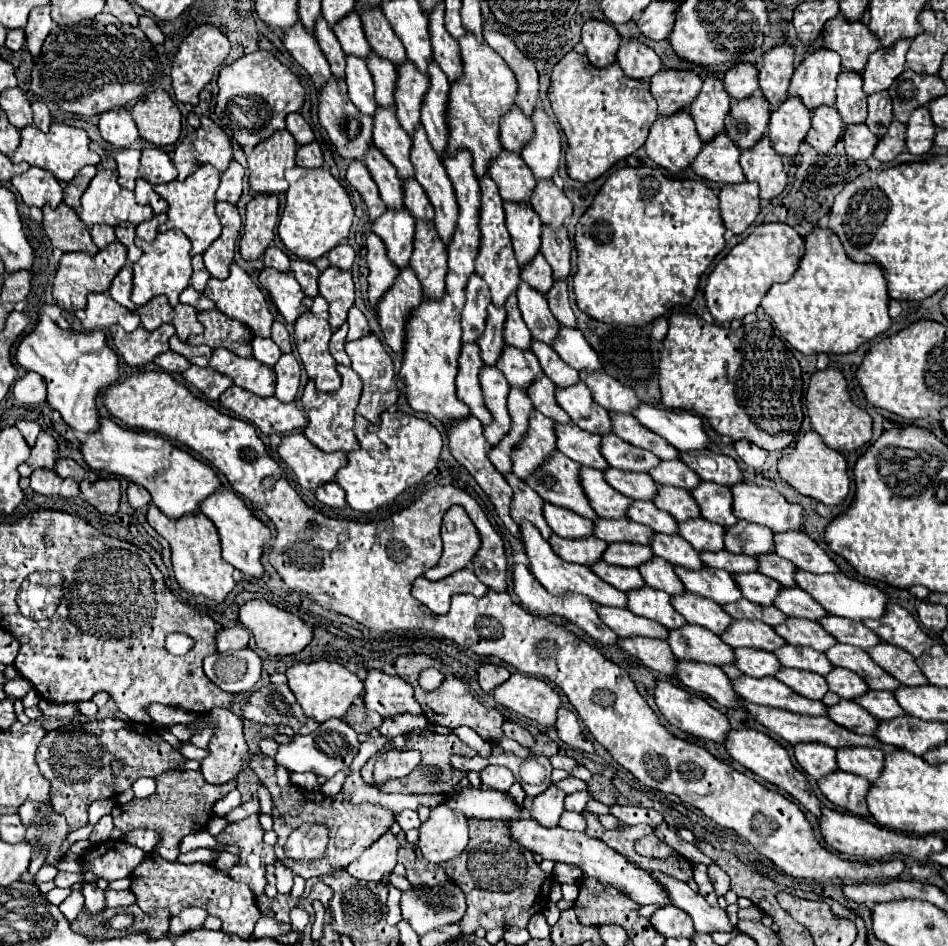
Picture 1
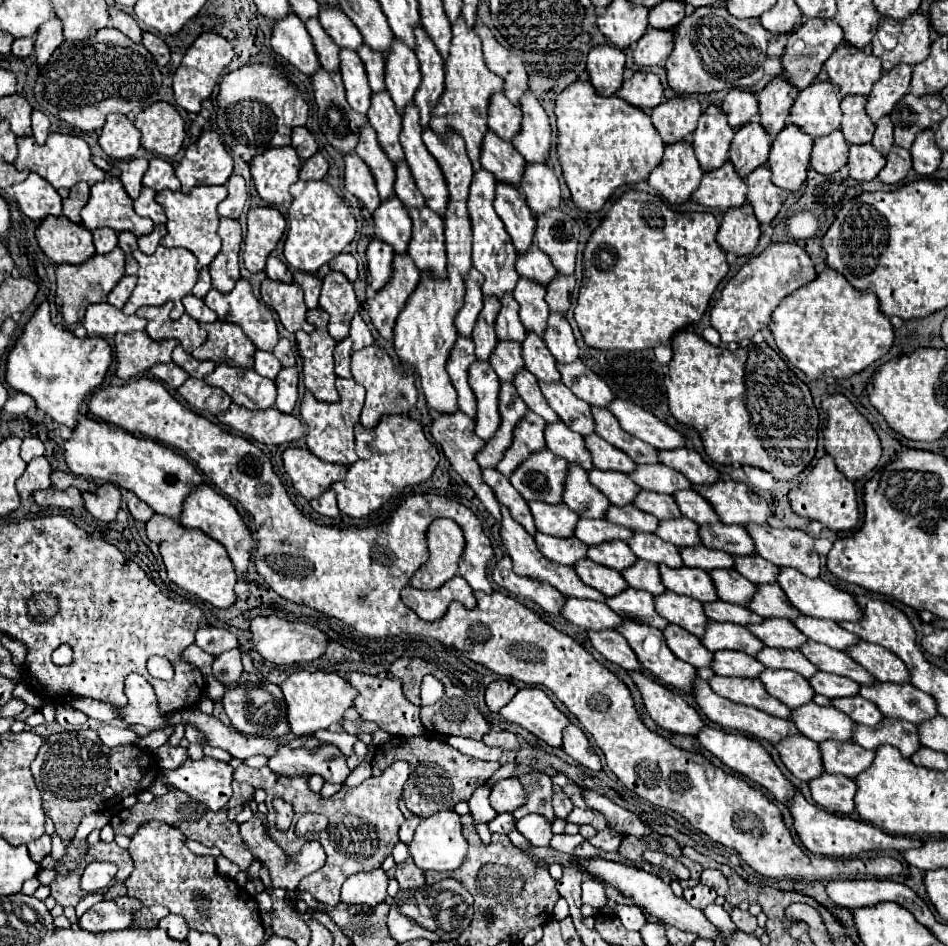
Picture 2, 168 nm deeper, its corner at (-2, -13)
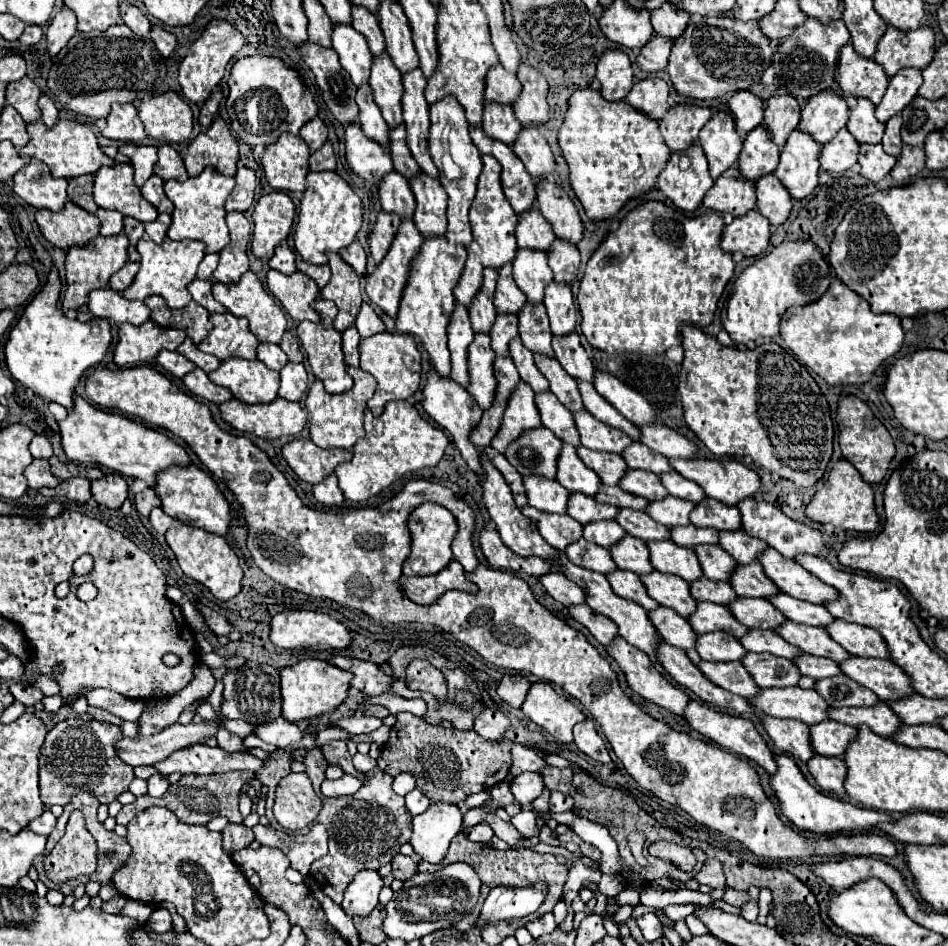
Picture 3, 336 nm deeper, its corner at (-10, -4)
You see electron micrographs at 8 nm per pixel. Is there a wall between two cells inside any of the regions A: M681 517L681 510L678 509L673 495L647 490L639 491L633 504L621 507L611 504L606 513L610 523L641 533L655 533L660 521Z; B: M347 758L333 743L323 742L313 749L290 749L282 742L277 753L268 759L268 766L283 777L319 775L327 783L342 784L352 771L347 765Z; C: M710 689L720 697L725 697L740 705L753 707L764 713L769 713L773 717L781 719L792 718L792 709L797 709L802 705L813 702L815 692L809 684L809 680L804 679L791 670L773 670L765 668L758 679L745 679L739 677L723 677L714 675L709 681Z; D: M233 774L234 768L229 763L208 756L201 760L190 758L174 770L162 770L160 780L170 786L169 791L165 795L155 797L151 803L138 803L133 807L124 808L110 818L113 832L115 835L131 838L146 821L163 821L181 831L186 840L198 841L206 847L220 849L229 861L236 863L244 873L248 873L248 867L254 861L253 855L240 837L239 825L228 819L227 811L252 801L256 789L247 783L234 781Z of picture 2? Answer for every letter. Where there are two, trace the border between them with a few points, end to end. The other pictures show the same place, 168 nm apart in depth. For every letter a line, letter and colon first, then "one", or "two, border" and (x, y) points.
A: two, border (633, 504), (652, 514), (659, 522)
B: one
C: two, border (758, 679), (772, 696), (791, 709)
D: two, border (233, 780), (231, 795), (227, 802), (215, 811), (186, 792), (170, 788)

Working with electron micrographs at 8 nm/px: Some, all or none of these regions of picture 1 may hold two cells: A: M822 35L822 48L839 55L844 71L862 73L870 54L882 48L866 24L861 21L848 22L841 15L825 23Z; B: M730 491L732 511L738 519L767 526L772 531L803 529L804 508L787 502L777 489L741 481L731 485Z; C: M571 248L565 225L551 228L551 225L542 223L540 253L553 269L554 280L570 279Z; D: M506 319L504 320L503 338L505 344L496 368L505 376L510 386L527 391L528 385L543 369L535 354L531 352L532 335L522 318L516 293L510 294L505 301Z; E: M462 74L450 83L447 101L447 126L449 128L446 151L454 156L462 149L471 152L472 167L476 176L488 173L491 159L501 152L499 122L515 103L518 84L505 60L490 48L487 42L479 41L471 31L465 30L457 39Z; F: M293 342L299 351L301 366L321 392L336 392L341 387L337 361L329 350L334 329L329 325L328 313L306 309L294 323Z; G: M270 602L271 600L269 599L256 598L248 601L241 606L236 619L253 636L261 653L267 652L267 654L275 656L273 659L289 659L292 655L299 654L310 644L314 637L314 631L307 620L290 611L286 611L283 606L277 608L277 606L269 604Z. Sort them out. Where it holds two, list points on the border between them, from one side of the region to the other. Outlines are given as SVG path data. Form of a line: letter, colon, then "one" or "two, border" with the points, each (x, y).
A: one
B: one
C: one
D: two, border (505, 343), (520, 349), (529, 349)
E: one
F: one
G: one

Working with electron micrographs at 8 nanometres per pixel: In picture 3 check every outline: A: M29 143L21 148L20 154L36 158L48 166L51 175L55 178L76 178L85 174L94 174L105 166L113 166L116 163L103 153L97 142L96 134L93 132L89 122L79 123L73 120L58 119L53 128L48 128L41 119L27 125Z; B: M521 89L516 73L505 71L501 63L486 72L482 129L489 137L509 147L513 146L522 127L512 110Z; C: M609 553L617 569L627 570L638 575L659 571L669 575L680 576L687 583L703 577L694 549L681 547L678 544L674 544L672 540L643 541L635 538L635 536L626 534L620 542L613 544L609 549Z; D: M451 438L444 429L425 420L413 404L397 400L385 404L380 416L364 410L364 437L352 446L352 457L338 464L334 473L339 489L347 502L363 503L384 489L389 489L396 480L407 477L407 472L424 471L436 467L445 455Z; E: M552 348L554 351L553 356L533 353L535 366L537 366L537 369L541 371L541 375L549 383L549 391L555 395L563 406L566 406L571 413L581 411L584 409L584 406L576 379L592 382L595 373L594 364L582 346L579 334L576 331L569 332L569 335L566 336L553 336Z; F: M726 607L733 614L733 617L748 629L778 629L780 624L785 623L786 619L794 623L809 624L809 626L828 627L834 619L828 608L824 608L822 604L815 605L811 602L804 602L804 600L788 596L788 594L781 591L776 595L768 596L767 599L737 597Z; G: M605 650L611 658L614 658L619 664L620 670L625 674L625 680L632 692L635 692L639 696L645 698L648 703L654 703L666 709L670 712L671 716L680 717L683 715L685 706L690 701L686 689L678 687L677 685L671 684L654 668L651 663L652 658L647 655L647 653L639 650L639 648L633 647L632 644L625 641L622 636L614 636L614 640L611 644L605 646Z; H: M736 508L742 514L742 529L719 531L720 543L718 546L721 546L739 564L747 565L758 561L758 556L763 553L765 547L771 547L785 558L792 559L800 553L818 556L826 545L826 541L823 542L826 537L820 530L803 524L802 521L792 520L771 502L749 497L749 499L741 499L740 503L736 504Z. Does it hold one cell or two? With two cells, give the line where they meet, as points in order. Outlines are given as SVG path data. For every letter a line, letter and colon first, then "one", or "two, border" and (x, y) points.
A: one
B: two, border (484, 100), (488, 99), (491, 102), (509, 103), (511, 105)
C: two, border (645, 541), (644, 544), (648, 549), (648, 561), (654, 570)
D: one
E: two, border (554, 354), (557, 362), (575, 379)
F: two, border (765, 599), (776, 608), (786, 618)
G: one
H: two, border (741, 529), (755, 538), (764, 541), (767, 546)

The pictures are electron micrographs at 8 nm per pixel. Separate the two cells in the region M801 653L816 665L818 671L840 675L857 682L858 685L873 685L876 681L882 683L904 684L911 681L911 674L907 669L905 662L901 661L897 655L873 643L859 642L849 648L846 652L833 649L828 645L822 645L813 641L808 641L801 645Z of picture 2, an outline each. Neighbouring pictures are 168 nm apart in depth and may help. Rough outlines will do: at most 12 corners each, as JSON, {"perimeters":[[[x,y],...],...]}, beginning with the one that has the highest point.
{"perimeters":[[[813,641],[801,653],[818,671],[840,675],[858,685],[876,679],[845,651]],[[873,643],[846,651],[876,681],[911,681],[905,662]]]}

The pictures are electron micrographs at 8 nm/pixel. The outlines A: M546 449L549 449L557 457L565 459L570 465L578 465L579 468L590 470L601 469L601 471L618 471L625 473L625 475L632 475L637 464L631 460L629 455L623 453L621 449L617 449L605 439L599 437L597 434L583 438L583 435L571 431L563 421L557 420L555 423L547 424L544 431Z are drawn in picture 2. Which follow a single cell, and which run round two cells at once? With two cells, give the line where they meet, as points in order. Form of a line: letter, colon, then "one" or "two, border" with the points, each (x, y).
A: two, border (585, 438), (584, 446), (590, 455), (594, 467)

